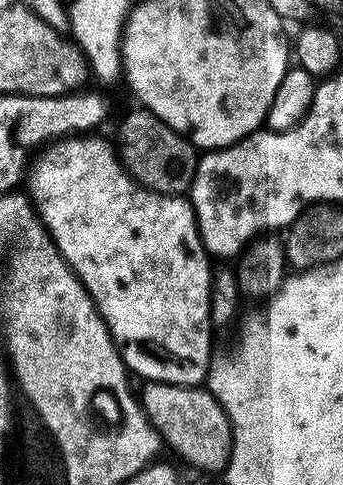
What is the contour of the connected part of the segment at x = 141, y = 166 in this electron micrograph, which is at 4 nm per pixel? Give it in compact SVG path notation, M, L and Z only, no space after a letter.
M145 109L137 110L123 121L116 138L123 166L147 191L175 197L185 196L194 183L199 152L187 136L172 130L168 124L160 121L160 117Z

